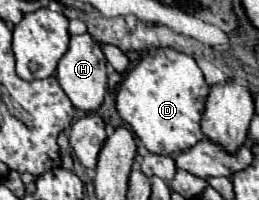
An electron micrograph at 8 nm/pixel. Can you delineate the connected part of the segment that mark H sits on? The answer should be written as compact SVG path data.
M88 33L72 35L70 37L70 49L60 59L56 77L58 77L64 93L68 95L68 99L72 101L72 105L76 109L96 111L102 105L104 95L106 95L106 57L104 57L100 45Z

